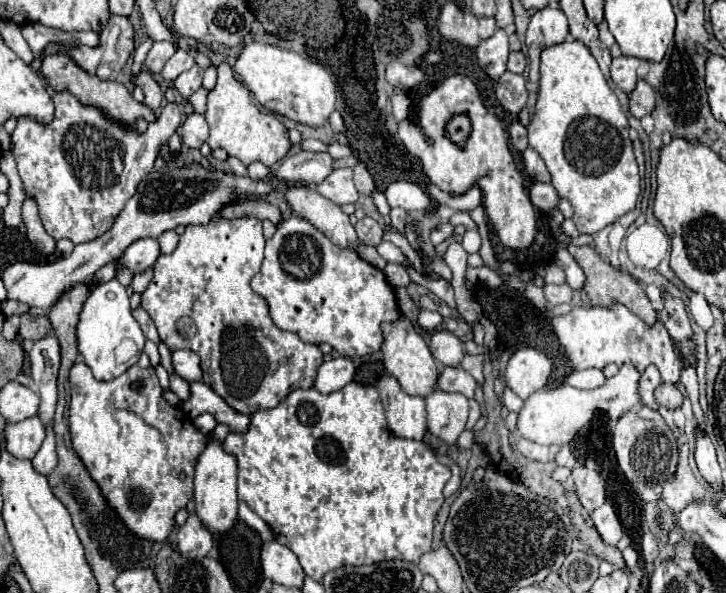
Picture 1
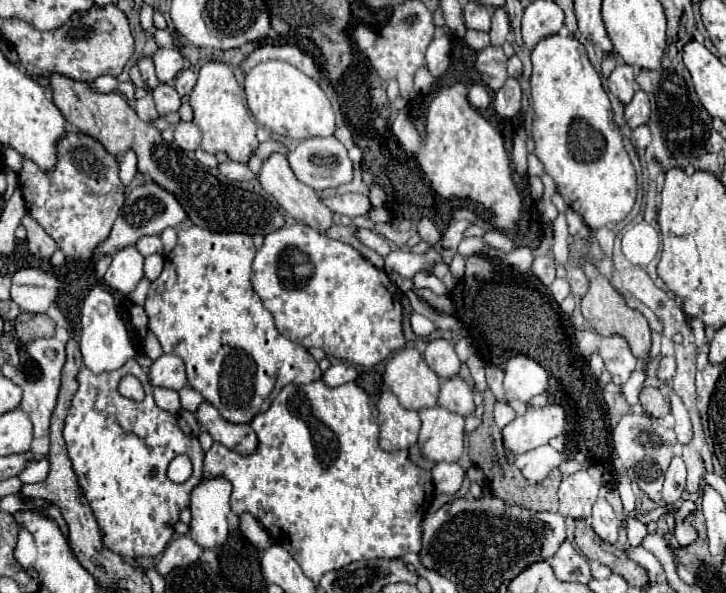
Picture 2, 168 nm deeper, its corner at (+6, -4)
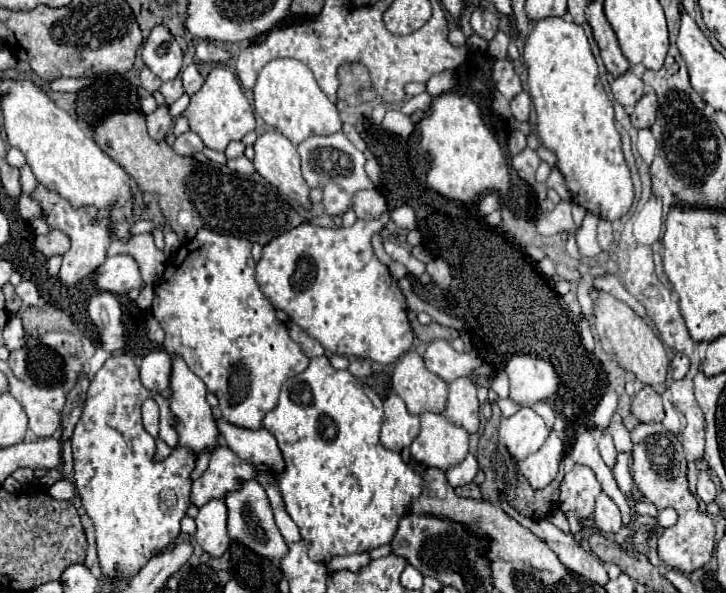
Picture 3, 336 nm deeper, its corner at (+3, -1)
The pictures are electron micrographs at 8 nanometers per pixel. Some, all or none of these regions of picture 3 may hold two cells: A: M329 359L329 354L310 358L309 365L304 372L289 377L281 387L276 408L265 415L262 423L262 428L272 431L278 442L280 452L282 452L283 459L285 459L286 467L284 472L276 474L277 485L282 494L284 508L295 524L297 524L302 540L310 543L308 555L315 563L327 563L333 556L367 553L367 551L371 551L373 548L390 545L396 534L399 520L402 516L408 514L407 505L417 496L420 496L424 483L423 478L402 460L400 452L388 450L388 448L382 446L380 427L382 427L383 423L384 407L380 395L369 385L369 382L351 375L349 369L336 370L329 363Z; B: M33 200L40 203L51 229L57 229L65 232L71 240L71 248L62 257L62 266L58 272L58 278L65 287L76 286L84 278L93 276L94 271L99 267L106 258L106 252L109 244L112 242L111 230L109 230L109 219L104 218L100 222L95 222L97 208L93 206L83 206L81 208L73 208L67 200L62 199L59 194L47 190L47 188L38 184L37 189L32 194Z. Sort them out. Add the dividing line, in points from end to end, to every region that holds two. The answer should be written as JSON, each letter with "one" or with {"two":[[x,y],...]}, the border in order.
{"A":"one","B":"one"}

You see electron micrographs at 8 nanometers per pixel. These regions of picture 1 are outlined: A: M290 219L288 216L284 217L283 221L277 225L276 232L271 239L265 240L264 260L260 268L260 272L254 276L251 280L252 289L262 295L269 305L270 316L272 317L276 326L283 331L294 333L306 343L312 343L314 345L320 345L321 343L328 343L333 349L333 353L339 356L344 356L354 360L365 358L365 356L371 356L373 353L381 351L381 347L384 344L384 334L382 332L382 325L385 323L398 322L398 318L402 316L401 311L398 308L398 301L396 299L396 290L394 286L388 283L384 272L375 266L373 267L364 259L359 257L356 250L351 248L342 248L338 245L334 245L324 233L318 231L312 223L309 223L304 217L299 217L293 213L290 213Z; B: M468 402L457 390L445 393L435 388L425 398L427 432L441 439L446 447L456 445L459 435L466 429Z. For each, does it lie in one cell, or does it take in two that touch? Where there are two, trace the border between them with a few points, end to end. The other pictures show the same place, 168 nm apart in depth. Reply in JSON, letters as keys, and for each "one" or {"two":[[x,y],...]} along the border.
{"A":"one","B":"one"}

